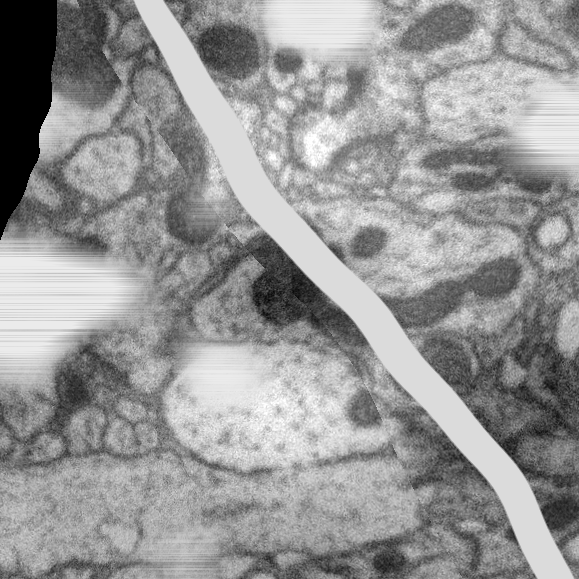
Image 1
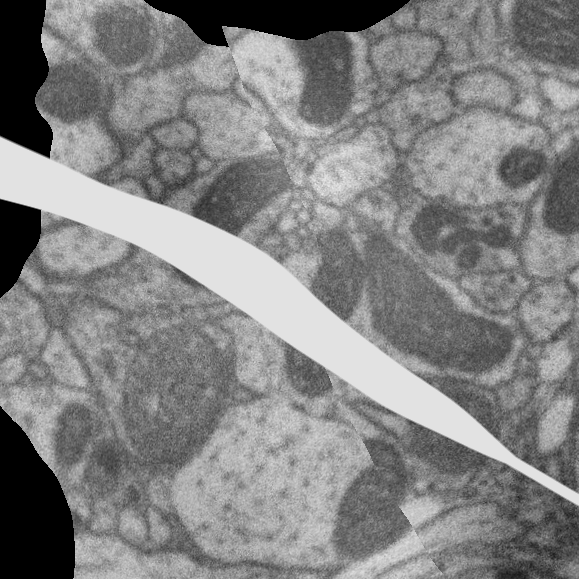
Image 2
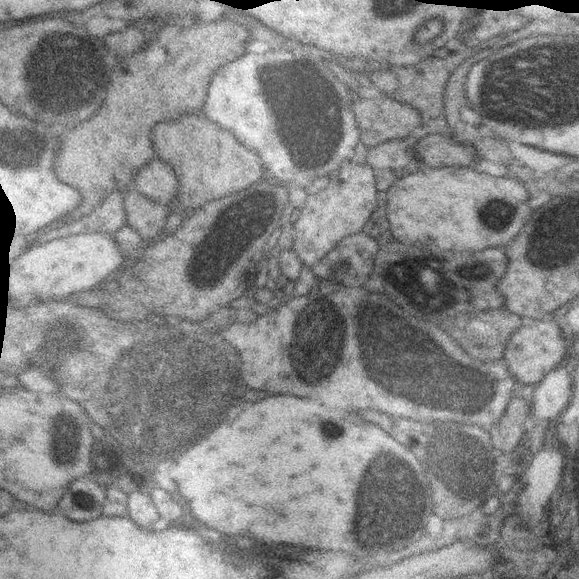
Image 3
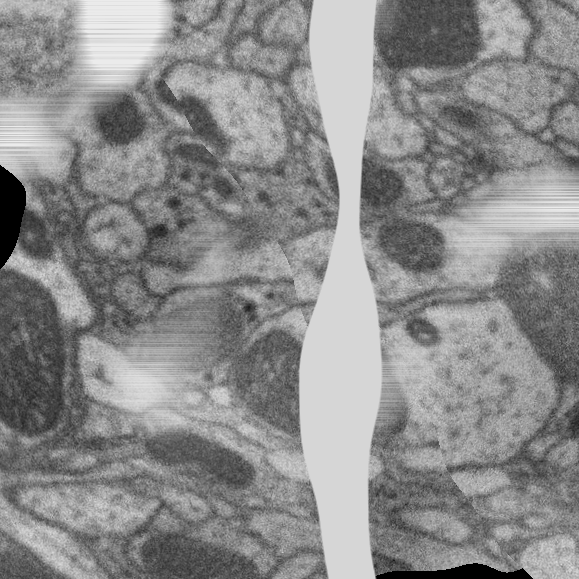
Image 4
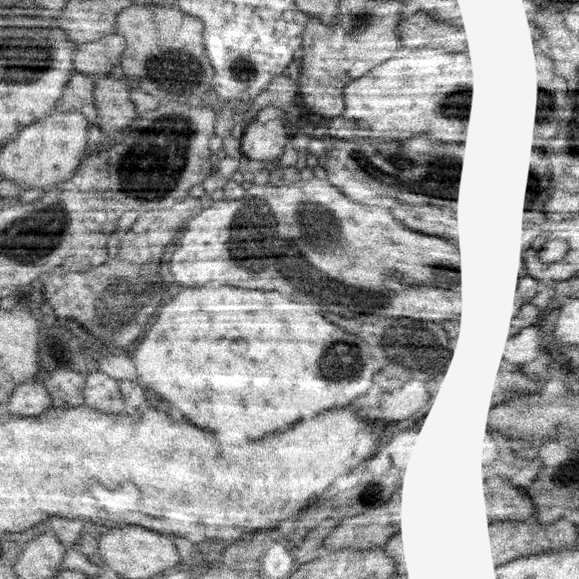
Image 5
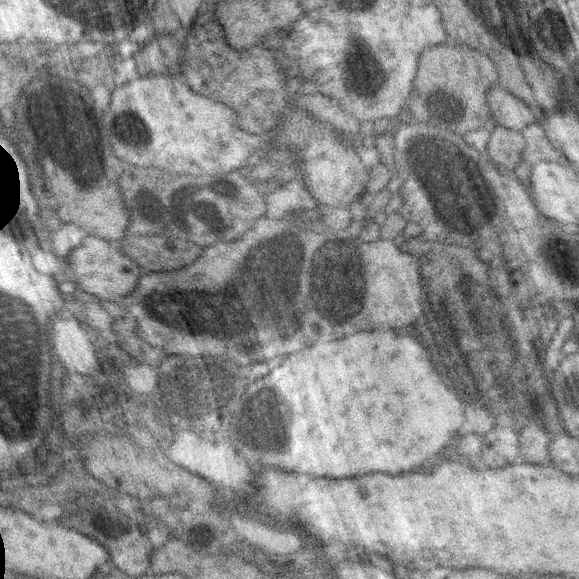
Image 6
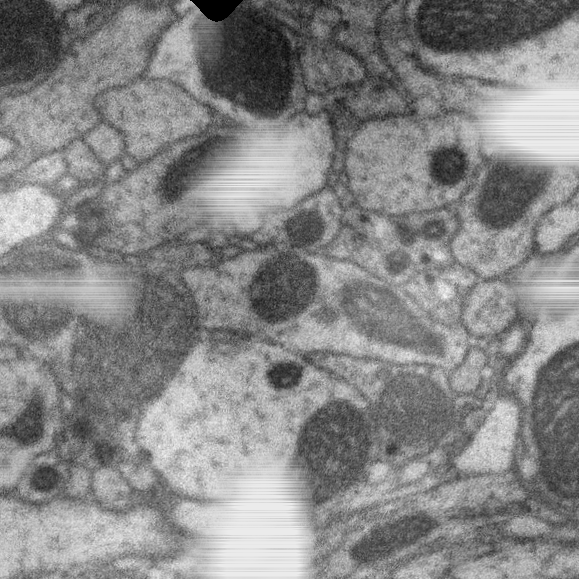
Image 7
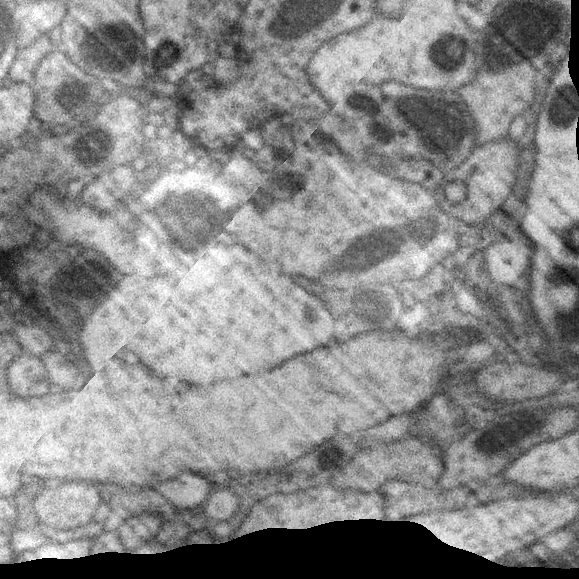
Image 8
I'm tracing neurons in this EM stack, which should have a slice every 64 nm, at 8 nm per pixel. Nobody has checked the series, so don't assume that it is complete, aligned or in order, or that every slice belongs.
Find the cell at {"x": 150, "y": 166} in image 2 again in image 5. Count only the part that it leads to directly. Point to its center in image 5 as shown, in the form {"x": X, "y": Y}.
{"x": 80, "y": 94}

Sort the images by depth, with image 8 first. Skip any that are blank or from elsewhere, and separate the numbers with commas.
8, 1, 5, 6, 2, 3, 7, 4

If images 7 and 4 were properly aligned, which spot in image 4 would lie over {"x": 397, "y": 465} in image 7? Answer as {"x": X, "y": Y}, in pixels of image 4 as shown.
{"x": 205, "y": 387}

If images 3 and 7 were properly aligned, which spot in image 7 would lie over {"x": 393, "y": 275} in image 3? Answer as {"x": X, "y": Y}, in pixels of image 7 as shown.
{"x": 364, "y": 235}

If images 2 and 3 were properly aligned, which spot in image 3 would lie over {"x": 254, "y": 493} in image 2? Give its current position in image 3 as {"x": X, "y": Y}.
{"x": 267, "y": 470}

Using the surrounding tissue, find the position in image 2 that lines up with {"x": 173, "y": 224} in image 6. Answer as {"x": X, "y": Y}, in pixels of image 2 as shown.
{"x": 487, "y": 255}

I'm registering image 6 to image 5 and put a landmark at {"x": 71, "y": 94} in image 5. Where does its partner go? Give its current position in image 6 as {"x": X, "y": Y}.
{"x": 534, "y": 135}

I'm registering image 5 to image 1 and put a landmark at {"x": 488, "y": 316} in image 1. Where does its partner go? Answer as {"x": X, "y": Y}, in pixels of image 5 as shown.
{"x": 449, "y": 300}

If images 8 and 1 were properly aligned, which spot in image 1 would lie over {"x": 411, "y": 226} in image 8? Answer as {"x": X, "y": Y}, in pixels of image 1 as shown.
{"x": 499, "y": 267}

